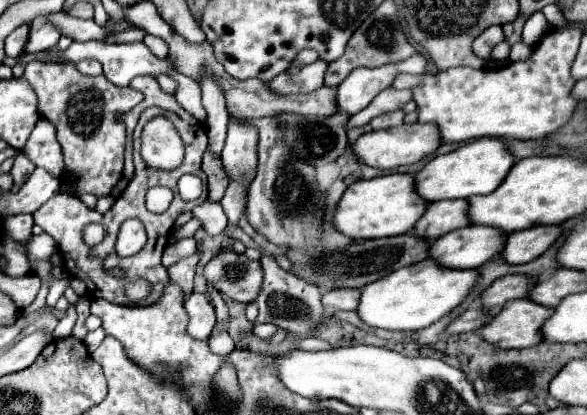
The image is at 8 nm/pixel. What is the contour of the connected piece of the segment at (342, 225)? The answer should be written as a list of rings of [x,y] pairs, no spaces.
[[[390,174],[378,176],[372,180],[354,182],[342,196],[336,212],[336,228],[352,240],[366,238],[382,238],[382,236],[398,236],[406,234],[404,230],[412,230],[420,216],[424,214],[428,202],[416,192],[412,174]]]

